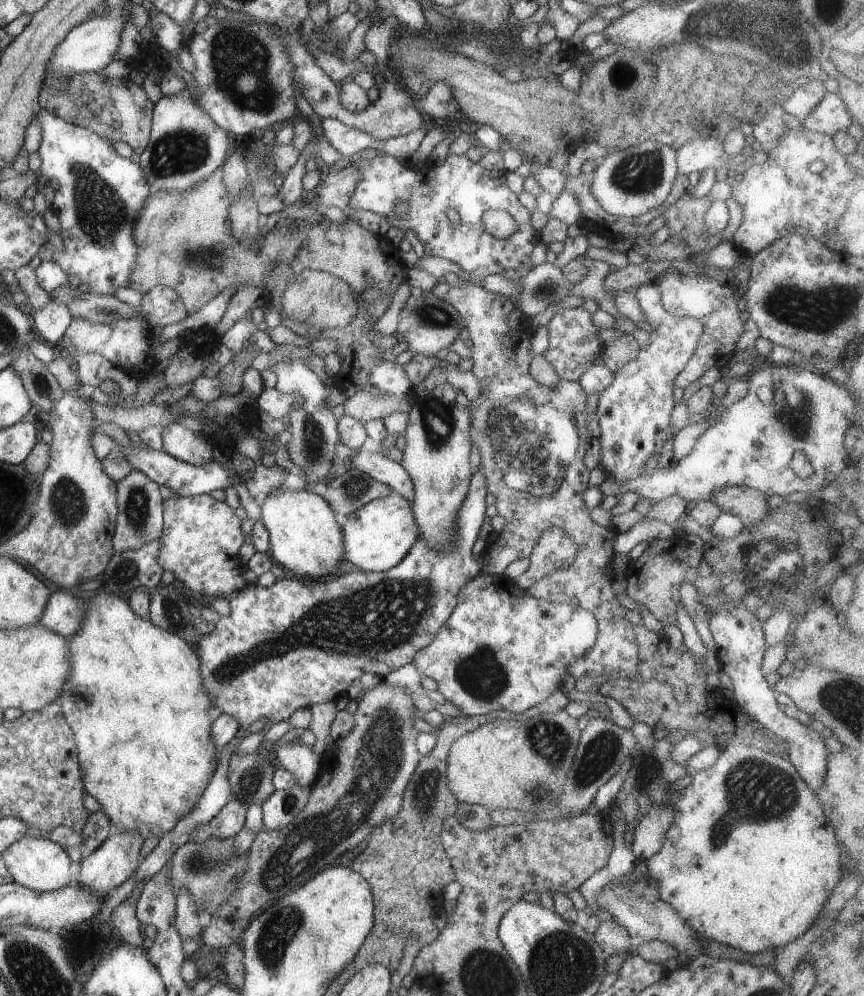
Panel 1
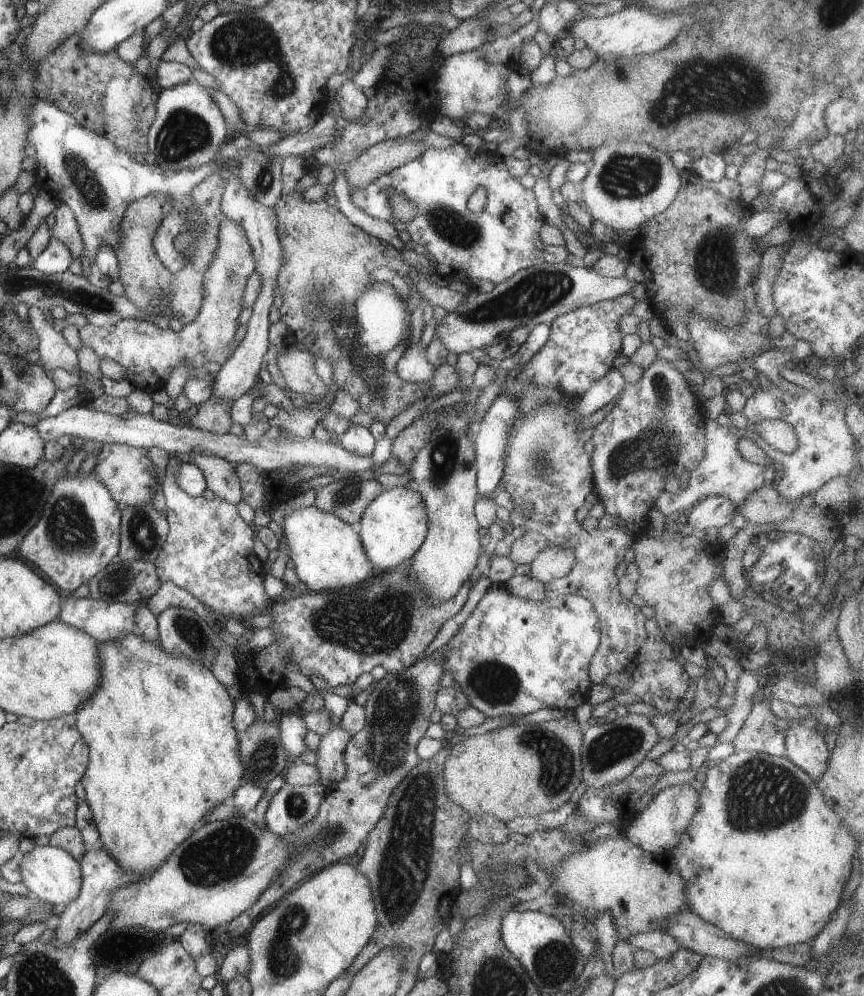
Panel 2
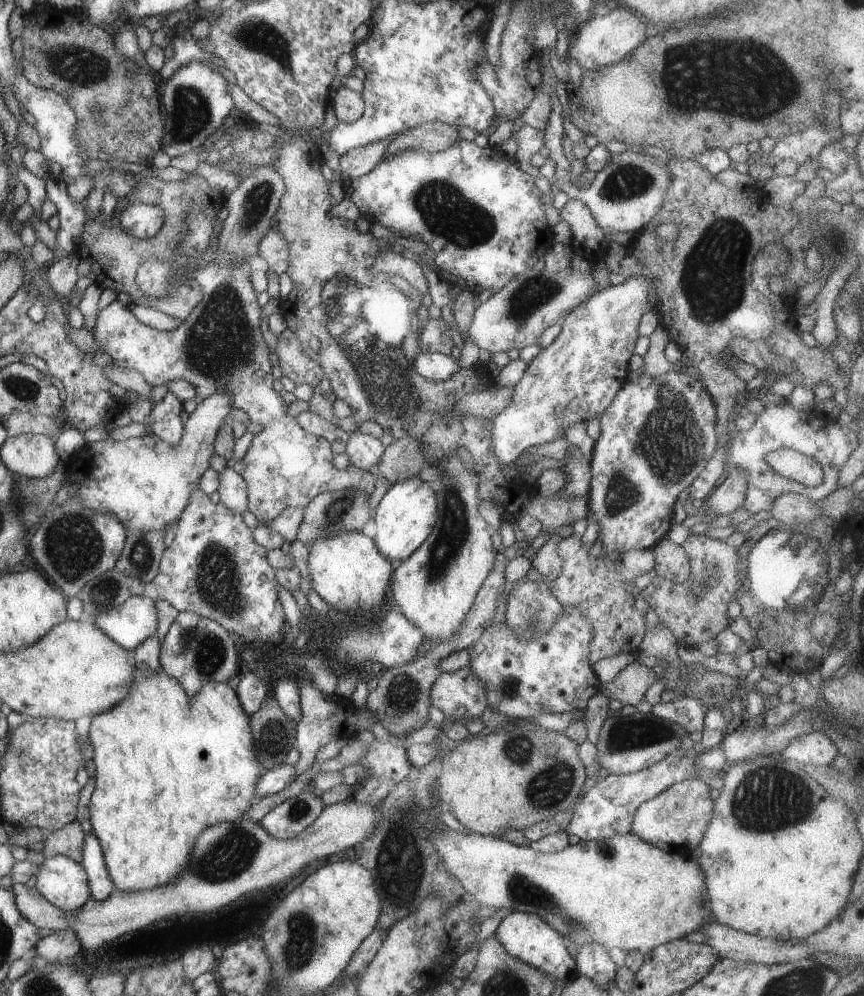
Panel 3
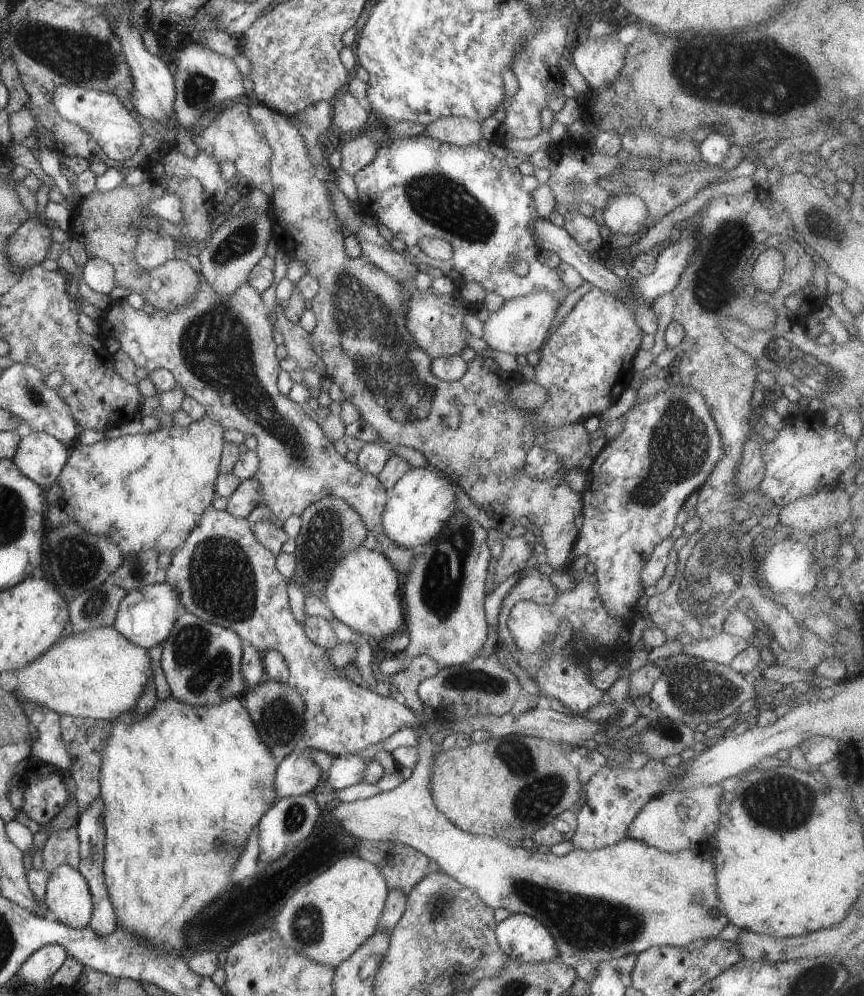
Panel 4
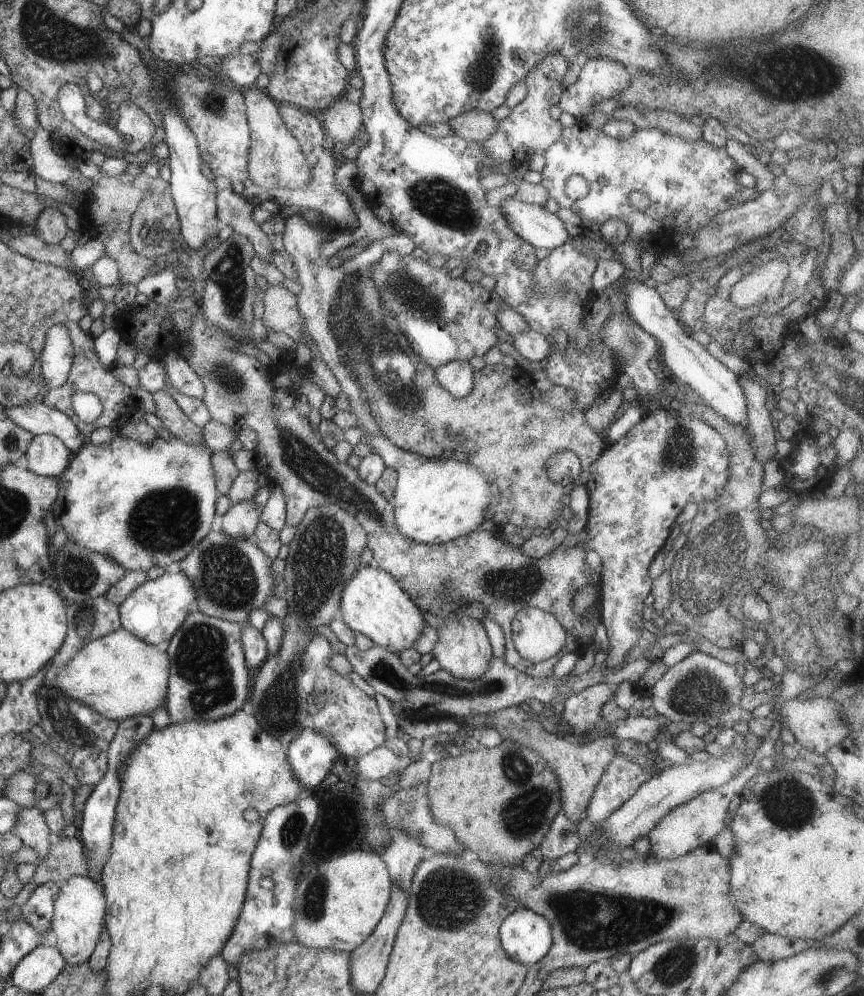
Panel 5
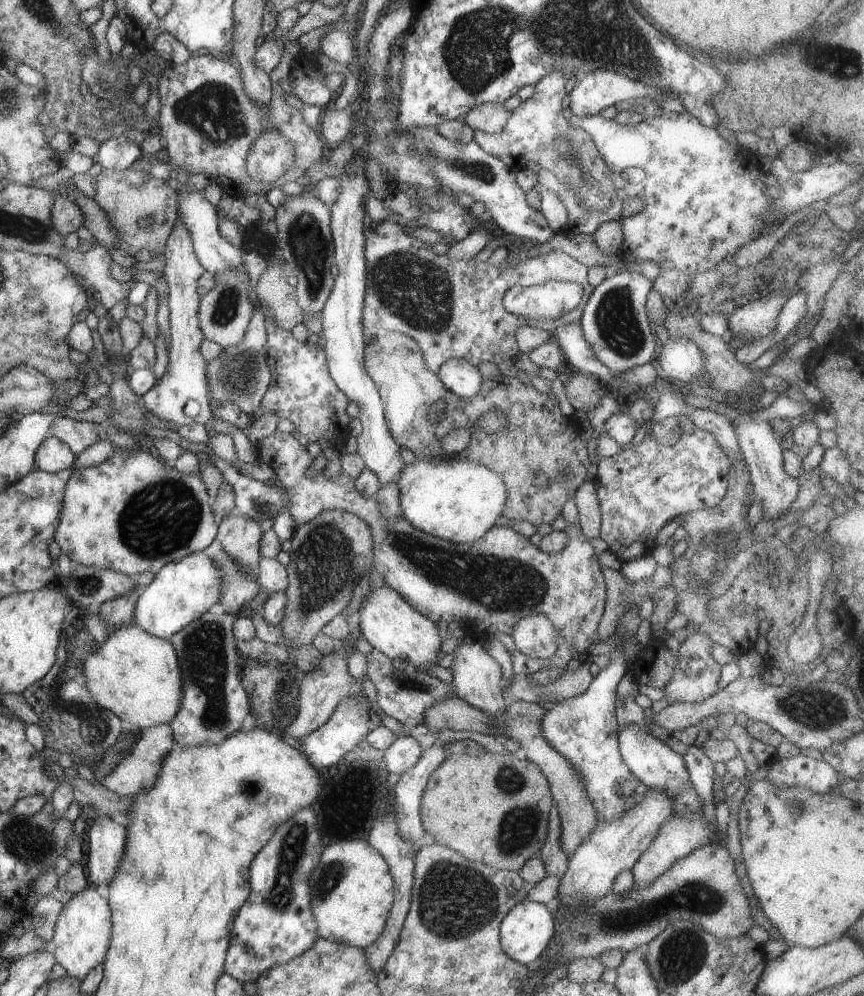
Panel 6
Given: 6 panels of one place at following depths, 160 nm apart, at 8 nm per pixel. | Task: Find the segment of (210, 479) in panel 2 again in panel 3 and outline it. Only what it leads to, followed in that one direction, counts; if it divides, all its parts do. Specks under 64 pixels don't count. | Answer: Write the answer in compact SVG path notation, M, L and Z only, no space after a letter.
M234 464L219 473L219 483L220 502L236 514L244 514L248 502L247 484L242 475L236 471Z

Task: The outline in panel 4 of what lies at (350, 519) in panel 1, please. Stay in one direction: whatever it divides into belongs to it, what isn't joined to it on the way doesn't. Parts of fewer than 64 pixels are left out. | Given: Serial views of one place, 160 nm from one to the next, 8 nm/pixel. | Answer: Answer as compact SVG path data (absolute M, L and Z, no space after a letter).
M429 464L412 467L403 474L388 491L388 500L382 515L387 537L401 547L414 550L432 542L459 510L451 482L439 468Z

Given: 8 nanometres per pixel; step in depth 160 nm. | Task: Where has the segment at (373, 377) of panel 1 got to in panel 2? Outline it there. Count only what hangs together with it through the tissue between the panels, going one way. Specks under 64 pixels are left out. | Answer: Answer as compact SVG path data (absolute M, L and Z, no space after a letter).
M418 340L412 348L408 348L400 361L396 364L396 374L404 382L410 384L426 383L434 376L434 366L426 358L426 350Z

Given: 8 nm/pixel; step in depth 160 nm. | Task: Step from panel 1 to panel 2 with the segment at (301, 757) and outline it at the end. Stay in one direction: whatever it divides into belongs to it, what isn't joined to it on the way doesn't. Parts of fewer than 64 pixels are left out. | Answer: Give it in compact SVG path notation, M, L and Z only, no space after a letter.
M294 708L288 713L278 716L279 731L280 731L280 742L286 750L286 754L294 756L299 762L302 761L300 758L305 752L308 751L308 746L305 743L305 736L308 730L306 724L302 720L303 714L297 708Z

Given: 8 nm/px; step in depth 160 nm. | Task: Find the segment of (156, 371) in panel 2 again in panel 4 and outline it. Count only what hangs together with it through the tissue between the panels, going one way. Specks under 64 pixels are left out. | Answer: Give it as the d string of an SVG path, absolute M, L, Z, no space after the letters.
M202 281L199 284L199 289L196 291L194 298L190 304L183 306L181 309L176 309L175 312L167 313L162 309L154 309L152 314L147 314L142 309L134 309L127 301L127 299L113 300L108 308L102 311L99 318L99 325L101 328L101 336L104 339L116 339L119 342L120 348L128 354L128 356L134 361L137 368L145 368L149 373L159 368L165 368L169 370L177 382L182 385L187 396L191 396L194 400L197 400L205 408L206 414L217 423L220 423L224 430L226 429L237 429L243 432L245 436L252 435L257 440L257 447L255 448L257 455L259 456L259 468L254 476L258 480L259 485L262 485L262 494L259 498L259 504L265 504L270 508L272 514L284 522L291 516L300 517L305 508L308 508L311 504L318 502L324 497L335 497L345 500L360 516L365 527L374 534L377 538L378 550L381 545L381 553L391 562L391 565L399 572L400 575L407 575L411 567L411 562L414 560L417 550L407 549L397 545L394 541L390 540L383 529L382 515L385 509L386 501L388 500L388 491L382 486L382 483L378 480L378 477L371 475L370 473L364 473L363 470L357 467L354 462L350 462L343 457L334 446L332 442L321 429L314 419L306 415L304 408L301 404L290 400L285 397L280 390L278 390L277 376L280 374L281 368L278 358L276 357L276 342L274 341L274 327L269 321L269 309L264 305L261 294L258 291L246 284L241 286L234 294L230 296L219 297L211 288Z

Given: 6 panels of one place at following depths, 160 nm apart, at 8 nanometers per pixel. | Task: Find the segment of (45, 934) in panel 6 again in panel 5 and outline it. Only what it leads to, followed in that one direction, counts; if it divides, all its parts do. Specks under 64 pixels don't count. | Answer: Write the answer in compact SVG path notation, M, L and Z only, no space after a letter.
M54 882L38 885L31 893L26 904L21 906L23 920L42 933L50 931L54 901L59 890L60 887Z

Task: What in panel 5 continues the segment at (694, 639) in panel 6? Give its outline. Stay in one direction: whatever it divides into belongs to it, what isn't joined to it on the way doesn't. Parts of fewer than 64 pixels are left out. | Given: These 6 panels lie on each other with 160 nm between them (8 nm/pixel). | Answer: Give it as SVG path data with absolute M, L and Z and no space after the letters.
M705 651L691 653L668 669L668 672L652 687L653 707L670 722L707 722L717 724L721 715L738 705L745 684L736 672L736 666L725 663Z

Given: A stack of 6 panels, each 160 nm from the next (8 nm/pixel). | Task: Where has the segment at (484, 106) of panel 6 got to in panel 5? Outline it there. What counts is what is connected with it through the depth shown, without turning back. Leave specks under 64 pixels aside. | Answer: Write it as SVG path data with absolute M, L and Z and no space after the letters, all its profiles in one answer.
M474 109L455 116L448 124L464 140L482 143L497 132L499 120L490 111Z

